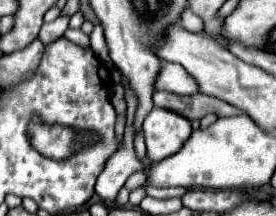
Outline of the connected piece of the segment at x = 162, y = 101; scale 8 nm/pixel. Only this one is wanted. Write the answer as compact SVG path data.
M155 92L153 94L153 102L157 108L165 108L171 110L175 114L181 114L189 120L195 118L203 118L207 112L215 112L217 116L235 116L241 114L239 108L233 108L231 104L213 98L213 96L205 96L205 94L193 94L193 96L179 96L179 94L171 94L171 92Z

